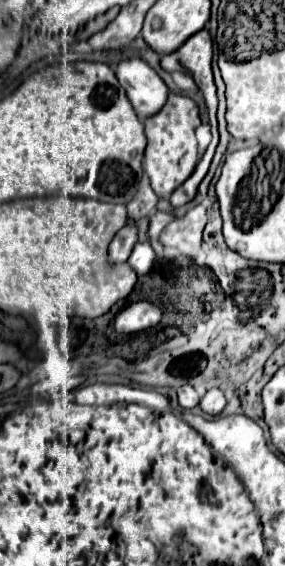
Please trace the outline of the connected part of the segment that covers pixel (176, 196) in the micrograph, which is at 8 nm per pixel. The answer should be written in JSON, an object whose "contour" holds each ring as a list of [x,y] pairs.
{"contour":[[[212,128],[212,136],[214,136],[214,138],[212,138],[212,144],[208,146],[208,150],[206,150],[202,162],[196,166],[194,174],[170,196],[170,204],[172,204],[174,208],[180,208],[180,206],[184,206],[184,204],[188,204],[188,202],[194,200],[194,196],[196,196],[196,192],[198,192],[198,186],[200,186],[200,182],[204,180],[204,176],[206,176],[206,172],[208,172],[208,166],[210,166],[210,160],[212,160],[214,150],[216,150],[216,144],[218,144],[218,128]]]}

